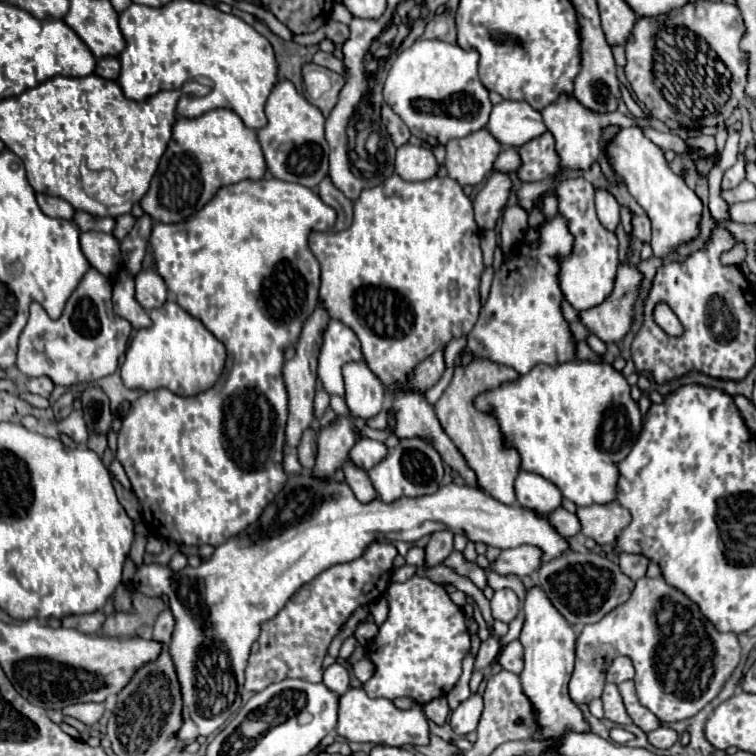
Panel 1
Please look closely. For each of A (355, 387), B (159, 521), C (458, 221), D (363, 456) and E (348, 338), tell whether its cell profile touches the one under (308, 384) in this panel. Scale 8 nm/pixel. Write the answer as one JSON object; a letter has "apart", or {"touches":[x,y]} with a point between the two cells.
{"A":"apart","B":{"touches":[287,402]},"C":{"touches":[325,310]},"D":"apart","E":{"touches":[319,352]}}

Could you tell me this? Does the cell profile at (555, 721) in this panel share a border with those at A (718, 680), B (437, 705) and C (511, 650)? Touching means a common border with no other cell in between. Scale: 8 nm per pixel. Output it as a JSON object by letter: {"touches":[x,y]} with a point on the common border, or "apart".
{"A":{"touches":[572,671]},"B":"apart","C":{"touches":[522,655]}}

